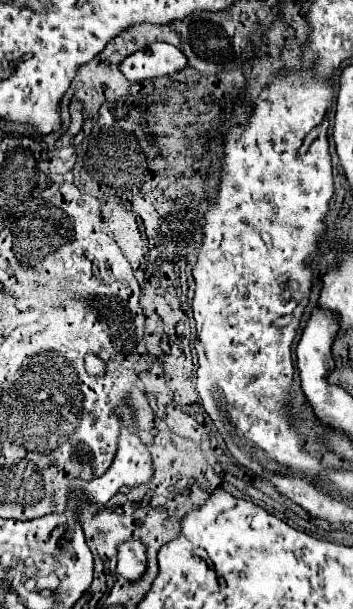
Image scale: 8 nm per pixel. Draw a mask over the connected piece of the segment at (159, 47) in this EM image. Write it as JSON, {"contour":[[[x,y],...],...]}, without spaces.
{"contour":[[[153,43],[147,49],[129,55],[119,69],[131,83],[135,83],[167,77],[179,73],[185,67],[189,67],[187,57],[177,47],[169,43]]]}

